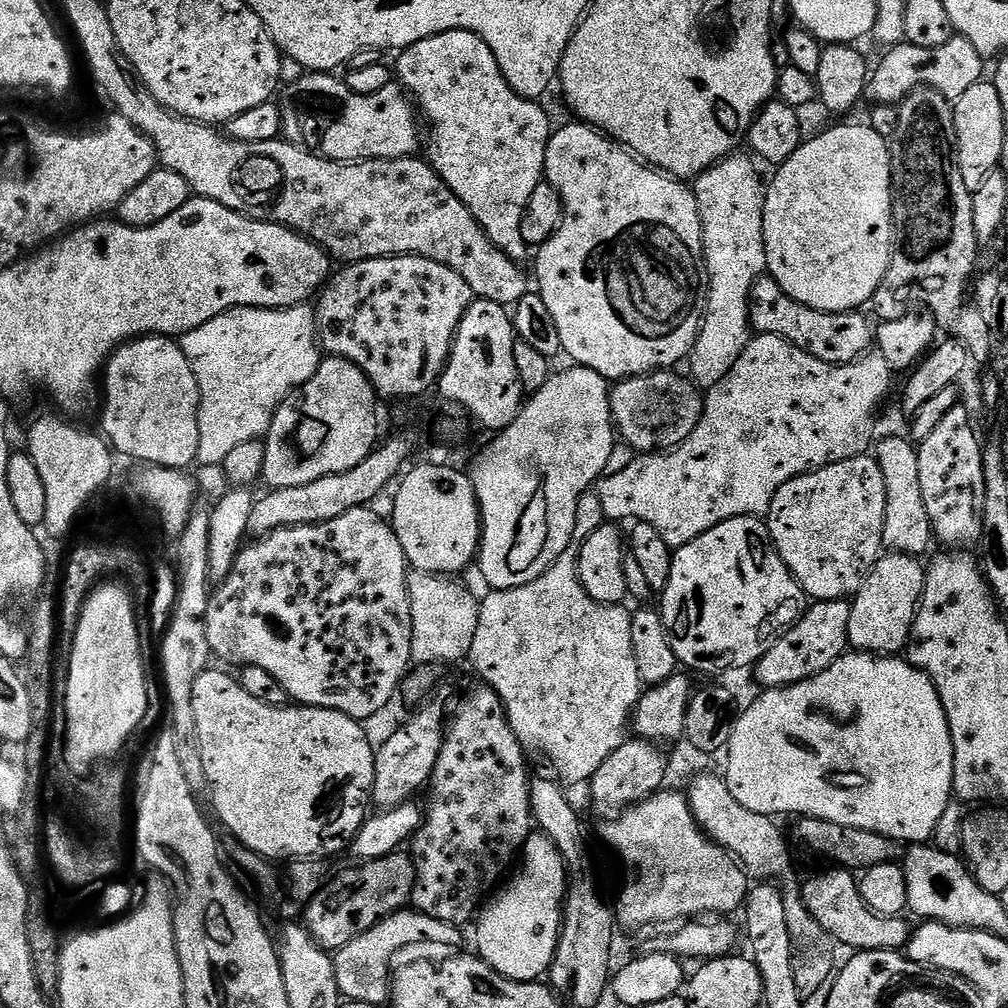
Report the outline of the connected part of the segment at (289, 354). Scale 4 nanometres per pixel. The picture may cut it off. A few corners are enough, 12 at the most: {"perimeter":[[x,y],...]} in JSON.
{"perimeter":[[232,308],[179,337],[196,458],[267,437],[322,359],[316,314]]}

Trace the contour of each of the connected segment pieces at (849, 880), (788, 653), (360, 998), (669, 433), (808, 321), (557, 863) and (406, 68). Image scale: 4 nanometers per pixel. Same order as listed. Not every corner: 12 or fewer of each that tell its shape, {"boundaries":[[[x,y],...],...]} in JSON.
{"boundaries":[[[857,877],[803,881],[806,910],[856,952],[908,943],[907,919],[866,906]],[[848,600],[809,603],[754,665],[764,690],[812,680],[849,651]],[[401,910],[332,956],[345,1001],[387,1005],[396,952],[461,929]],[[672,370],[613,383],[612,423],[636,454],[678,447],[701,389]],[[767,274],[748,309],[759,335],[780,336],[827,364],[874,344],[863,311],[815,312]],[[542,831],[474,921],[480,959],[511,980],[552,967],[570,873]],[[450,30],[395,75],[427,163],[524,262],[554,131],[490,46]]]}

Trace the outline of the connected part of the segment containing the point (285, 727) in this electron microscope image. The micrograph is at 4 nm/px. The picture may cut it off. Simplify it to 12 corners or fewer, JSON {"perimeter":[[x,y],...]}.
{"perimeter":[[194,682],[216,816],[269,862],[345,851],[365,725]]}

